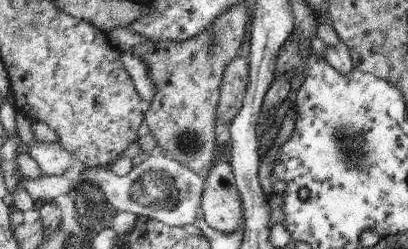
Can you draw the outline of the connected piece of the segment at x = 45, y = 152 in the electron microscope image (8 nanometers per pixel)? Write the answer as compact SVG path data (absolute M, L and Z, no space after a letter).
M36 141L31 147L24 145L23 151L31 155L46 176L62 176L74 165L71 152L62 149L58 143L45 144Z

